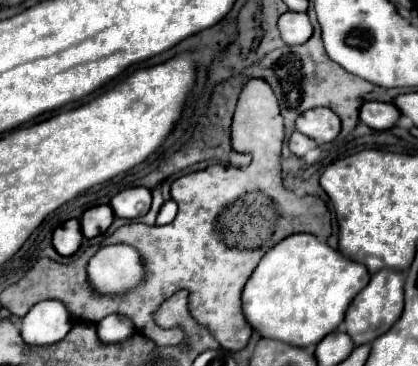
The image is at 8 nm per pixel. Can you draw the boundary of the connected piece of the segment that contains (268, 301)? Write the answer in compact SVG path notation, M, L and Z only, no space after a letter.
M289 235L281 243L277 243L271 251L263 255L251 277L243 287L243 315L263 339L277 339L295 347L307 347L319 343L329 331L333 331L345 317L345 307L353 301L353 295L369 283L371 275L365 265L355 263L343 257L339 251L331 249L327 243L319 241L315 235Z

